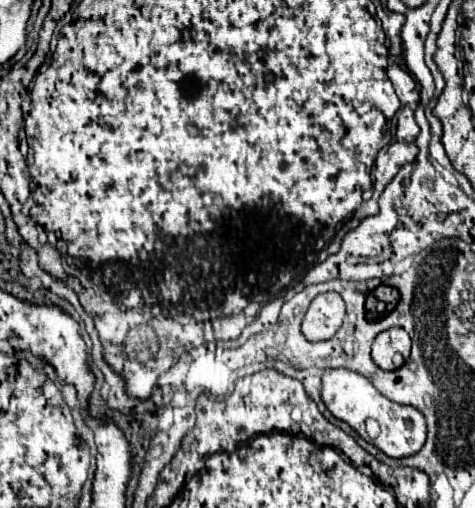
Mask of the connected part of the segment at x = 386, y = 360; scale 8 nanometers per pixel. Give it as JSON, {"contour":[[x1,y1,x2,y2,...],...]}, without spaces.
{"contour":[[393,327,387,331,381,331,375,341,373,341,373,351,371,357,373,361,385,369,385,371,393,371,393,355,401,353,405,359,409,357,409,349,411,349,411,339,407,335,405,329,401,327]]}

